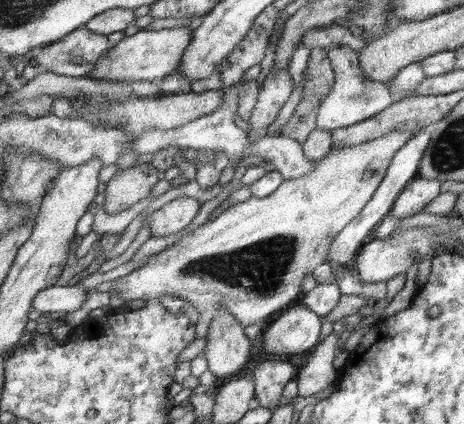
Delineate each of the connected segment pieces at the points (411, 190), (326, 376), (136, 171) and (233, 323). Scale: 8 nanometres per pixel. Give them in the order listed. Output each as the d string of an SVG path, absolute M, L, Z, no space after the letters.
M426 178L412 180L396 198L390 215L406 217L418 213L422 206L426 206L440 194L440 189L440 180Z
M333 331L316 345L316 350L308 357L307 364L300 367L299 375L296 376L297 395L312 396L337 381L337 369L332 361L338 350L341 334Z
M139 164L134 168L117 170L112 179L104 184L104 210L117 215L146 198L152 186L158 182L158 170L152 164Z
M222 310L212 319L206 336L206 360L208 370L216 378L236 377L250 368L251 340L244 334L245 326L232 315Z

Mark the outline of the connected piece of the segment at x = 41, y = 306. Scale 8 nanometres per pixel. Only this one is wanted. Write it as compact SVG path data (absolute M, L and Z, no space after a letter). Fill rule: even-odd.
M61 284L40 292L35 298L35 309L40 313L71 313L82 308L82 304L86 302L87 298L88 292L85 292L78 285L70 287Z

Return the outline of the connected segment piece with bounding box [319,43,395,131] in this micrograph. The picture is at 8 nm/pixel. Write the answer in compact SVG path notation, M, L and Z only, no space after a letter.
M336 43L325 48L335 71L335 84L324 102L320 104L319 126L320 130L334 130L354 126L363 123L379 115L380 112L390 107L395 102L391 89L387 83L372 80L359 64L359 56L356 51L344 43Z

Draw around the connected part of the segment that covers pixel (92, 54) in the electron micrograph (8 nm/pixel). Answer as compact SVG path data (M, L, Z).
M86 26L78 28L58 42L37 50L33 63L42 70L61 75L86 77L98 66L98 60L112 48L106 35L94 34Z

